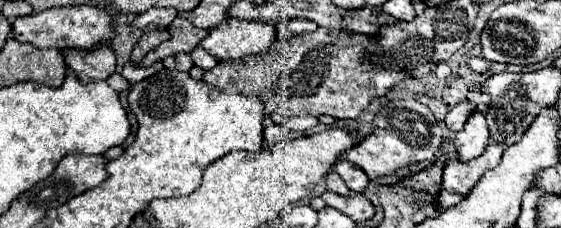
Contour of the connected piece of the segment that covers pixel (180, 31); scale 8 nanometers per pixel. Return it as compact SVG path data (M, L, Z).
M176 17L174 23L168 29L170 29L170 39L164 41L164 43L160 43L156 49L152 49L136 67L150 67L154 61L164 59L164 57L174 55L174 53L180 53L180 51L190 53L208 35L208 31L196 29L184 17Z

